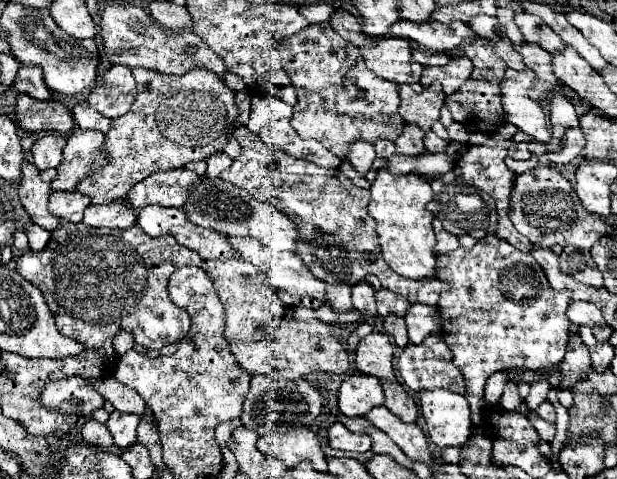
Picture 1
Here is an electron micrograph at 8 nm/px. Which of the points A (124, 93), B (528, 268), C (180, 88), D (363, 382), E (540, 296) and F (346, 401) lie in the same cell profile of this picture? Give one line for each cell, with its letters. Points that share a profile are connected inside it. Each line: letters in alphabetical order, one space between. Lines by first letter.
A
B E
C
D F

